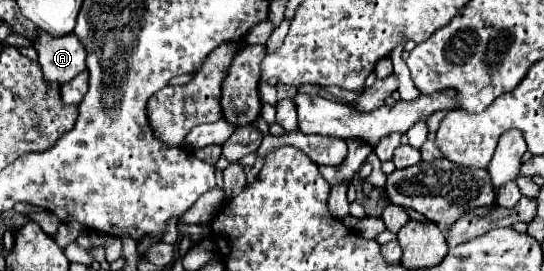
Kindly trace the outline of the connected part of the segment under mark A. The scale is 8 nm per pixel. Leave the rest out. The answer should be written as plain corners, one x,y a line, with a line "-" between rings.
39,32
39,38
33,42
33,48
39,54
39,64
47,82
65,84
73,80
79,72
85,72
85,48
71,32
67,36
51,36

